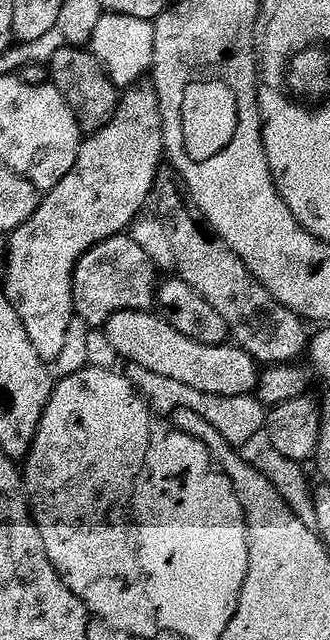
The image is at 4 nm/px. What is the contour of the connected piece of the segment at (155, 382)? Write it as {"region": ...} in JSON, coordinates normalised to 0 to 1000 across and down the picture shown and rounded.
{"region":[[[406,567],[388,569],[385,591],[403,597],[406,605],[427,613],[427,619],[445,625],[479,650],[512,652],[542,639],[579,639],[588,645],[603,645],[603,652],[621,653],[703,698],[739,700],[739,692],[761,691],[788,673],[794,678],[806,672],[809,638],[788,623],[767,617],[664,620],[639,614],[603,614],[603,608],[576,608],[542,595],[518,595],[518,589],[458,583],[452,578],[433,577],[433,570]]]}

